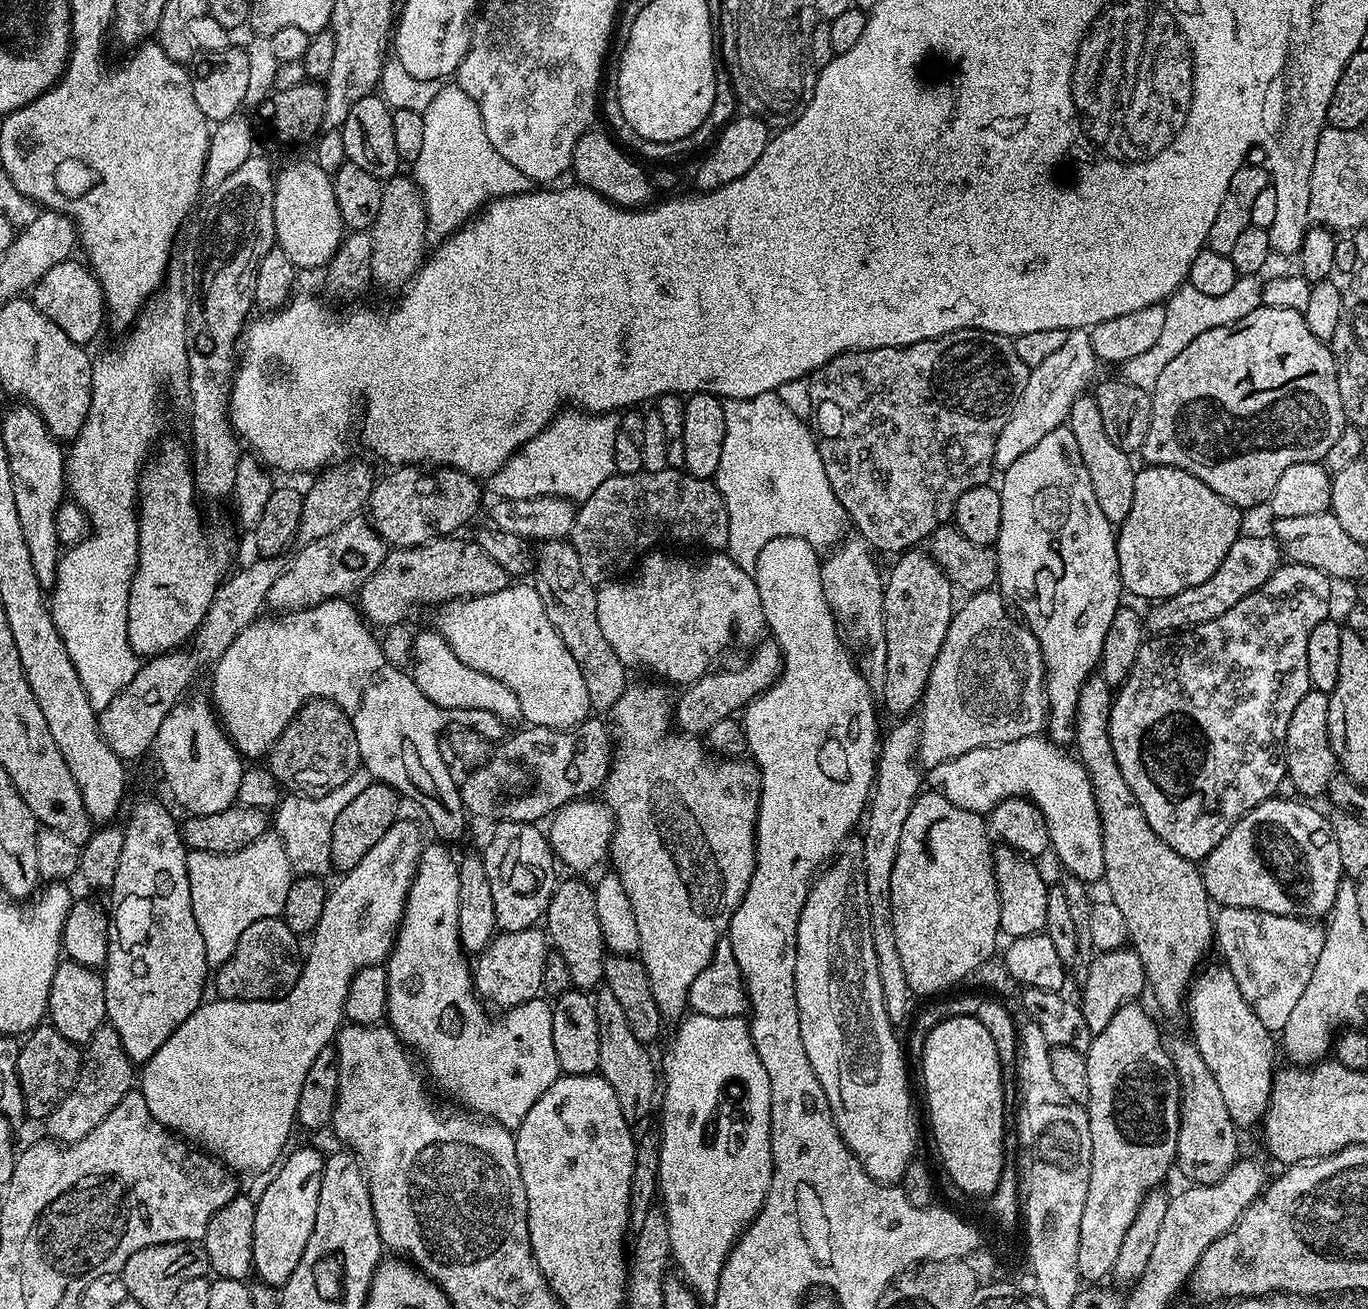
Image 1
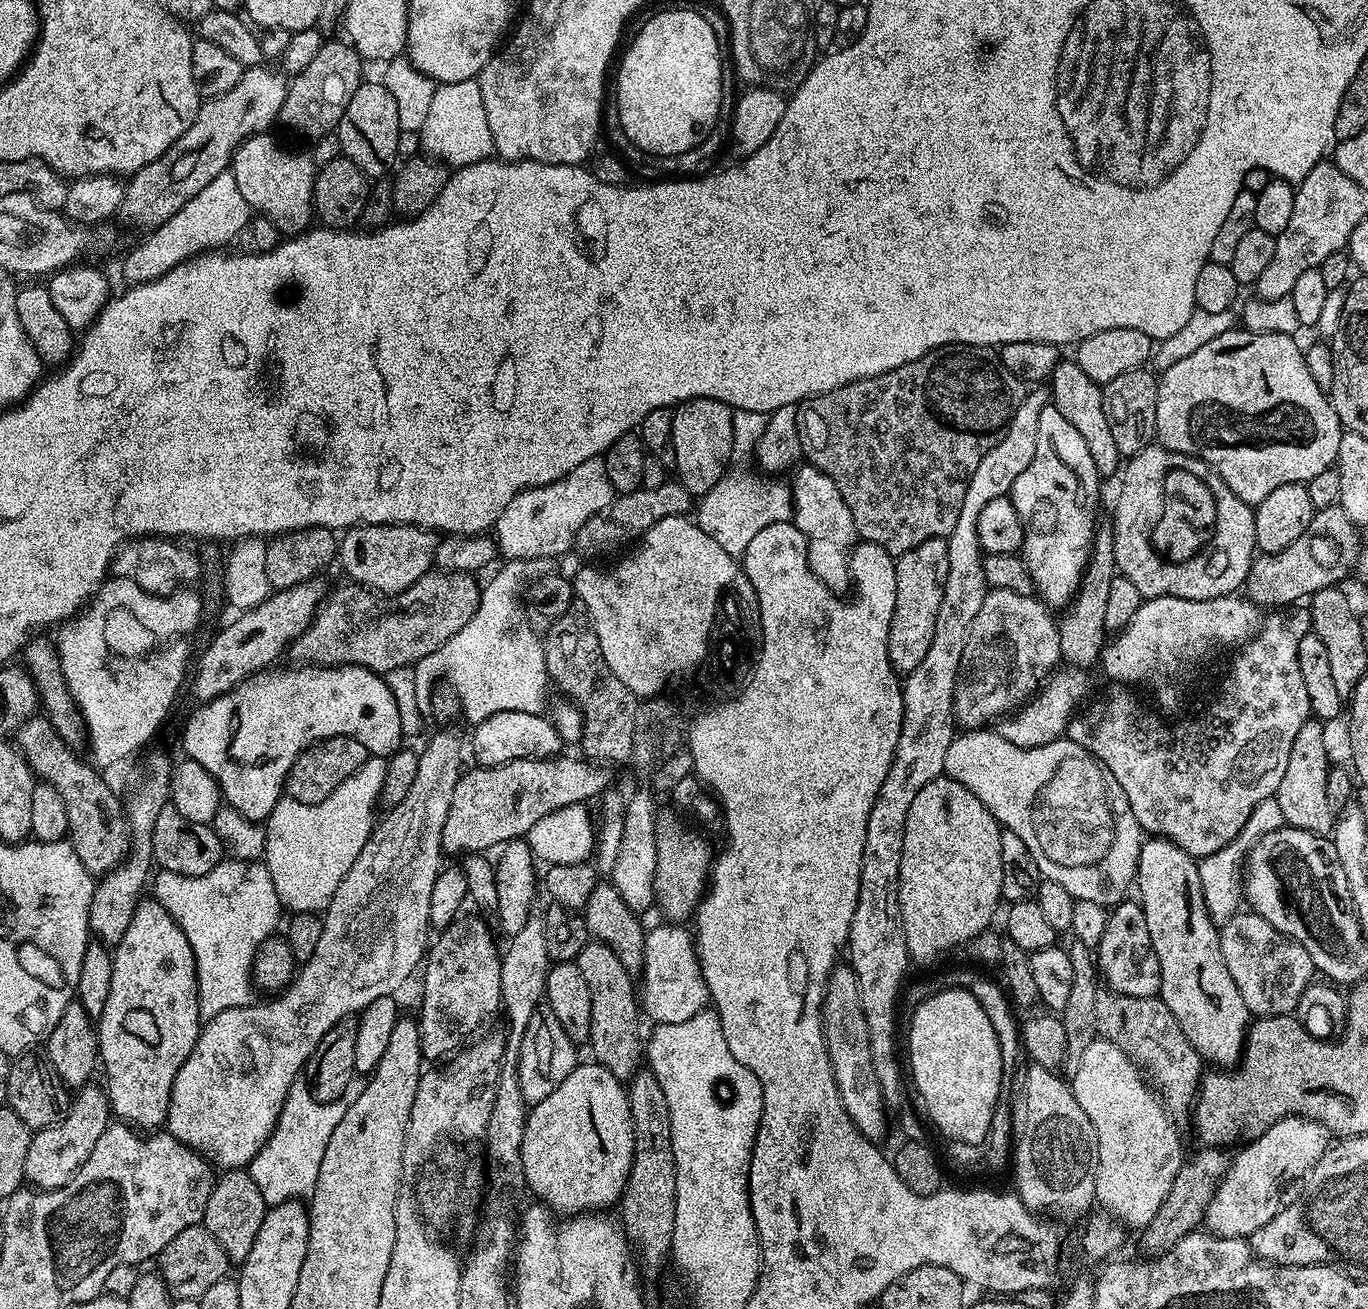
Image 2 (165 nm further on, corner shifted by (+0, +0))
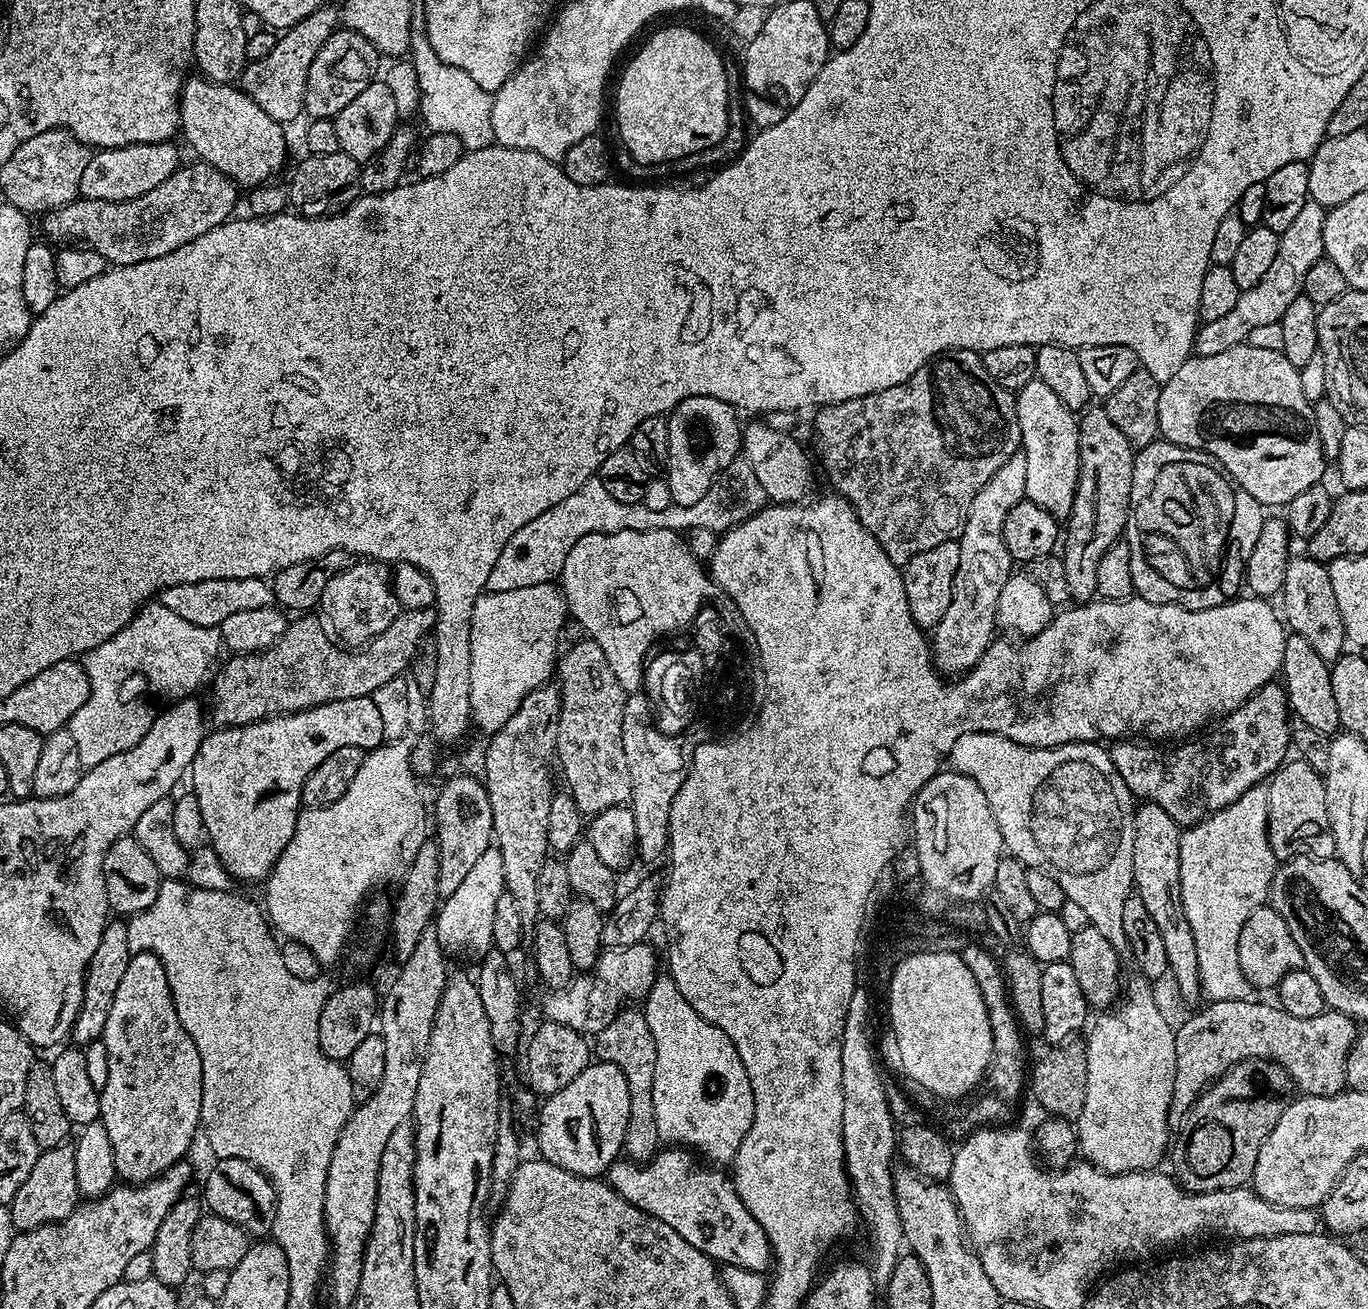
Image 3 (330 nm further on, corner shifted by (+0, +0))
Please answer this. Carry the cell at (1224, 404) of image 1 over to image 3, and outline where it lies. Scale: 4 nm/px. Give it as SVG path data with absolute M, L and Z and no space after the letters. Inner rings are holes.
M1248 343L1235 344L1222 354L1188 357L1178 374L1160 385L1159 435L1172 444L1210 454L1262 506L1286 506L1302 490L1325 478L1324 451L1312 413L1313 403L1302 394L1300 369L1278 350L1261 350Z

